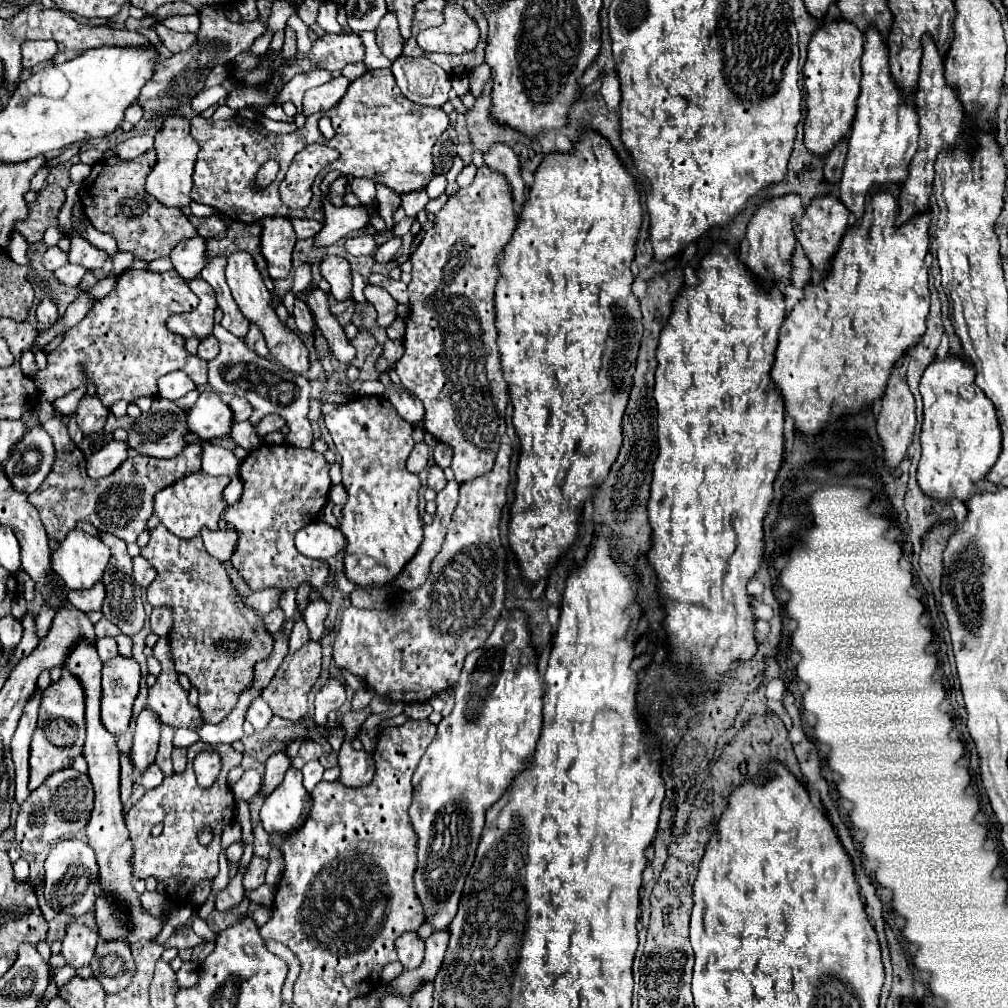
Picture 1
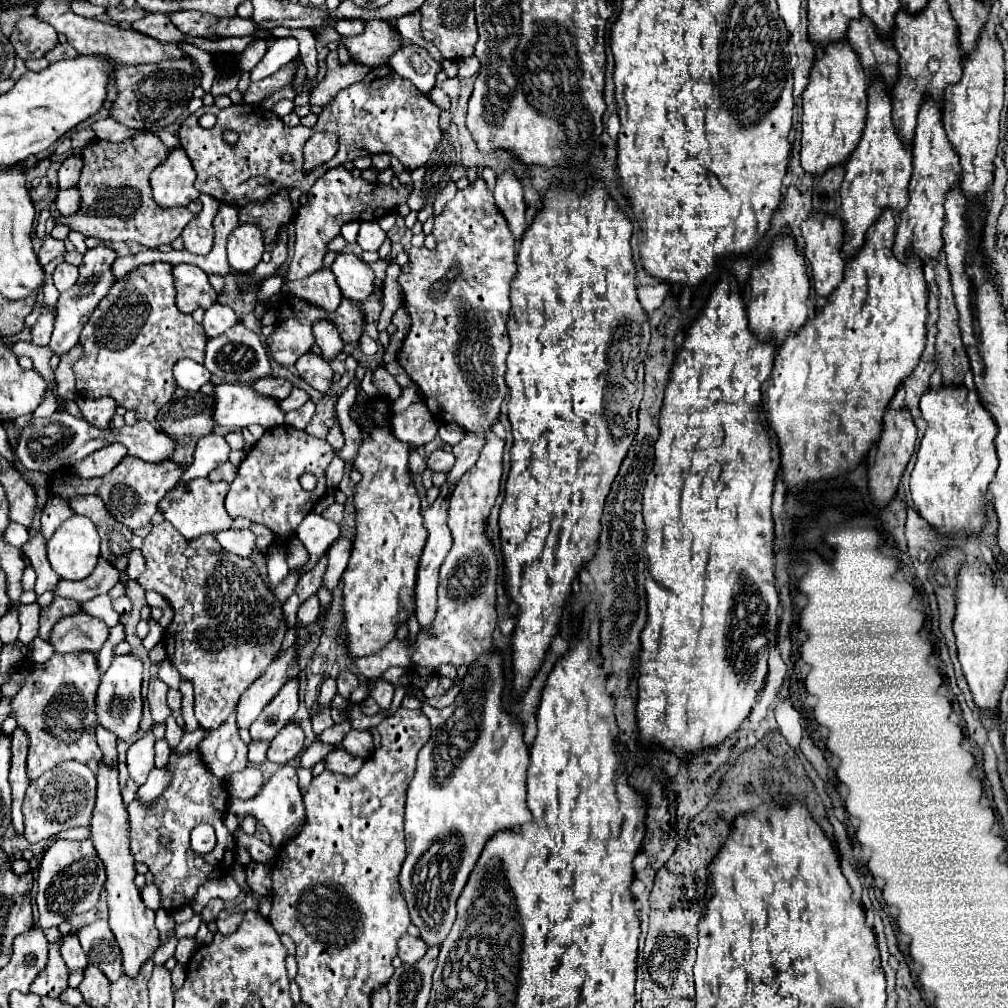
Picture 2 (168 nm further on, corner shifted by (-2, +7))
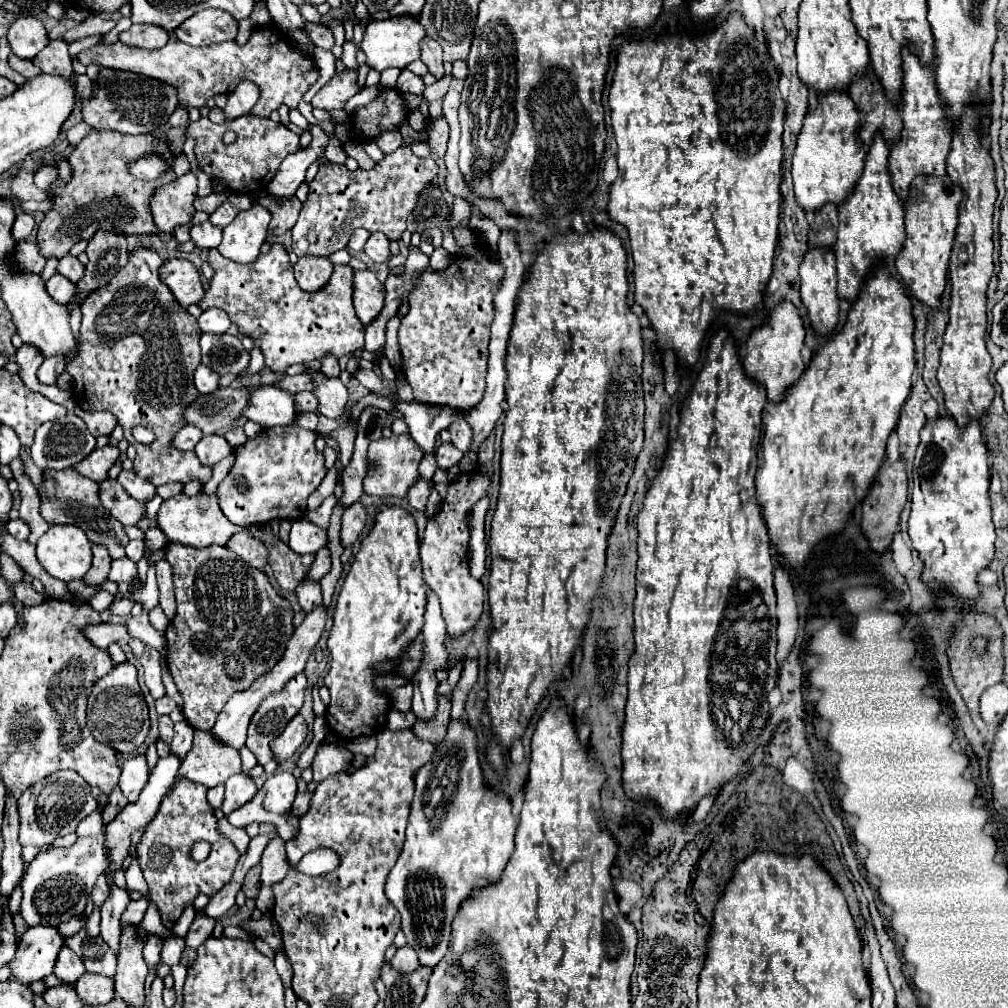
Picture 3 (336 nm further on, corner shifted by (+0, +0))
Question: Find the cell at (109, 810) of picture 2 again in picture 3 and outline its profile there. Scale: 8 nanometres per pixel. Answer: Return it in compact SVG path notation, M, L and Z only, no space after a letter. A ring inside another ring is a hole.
M125 925L121 931L119 953L117 953L117 975L115 975L115 995L129 1005L145 1003L145 979L149 967L143 959L143 939L137 935L137 925Z

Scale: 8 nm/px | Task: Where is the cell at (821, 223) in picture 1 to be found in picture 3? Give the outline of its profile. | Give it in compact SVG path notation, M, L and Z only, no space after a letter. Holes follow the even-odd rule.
M809 247L799 265L801 277L801 301L807 307L813 329L819 335L827 335L835 323L839 313L839 297L837 297L837 271L835 271L835 253L829 247Z

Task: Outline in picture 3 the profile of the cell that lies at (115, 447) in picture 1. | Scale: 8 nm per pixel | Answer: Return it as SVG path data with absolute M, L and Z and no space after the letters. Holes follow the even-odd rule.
M107 445L107 447L101 447L101 449L95 449L95 453L89 453L83 461L79 461L79 465L75 465L73 469L87 477L87 479L93 479L93 481L103 481L107 479L107 473L109 469L115 465L115 461L119 461L121 457L121 451L113 445Z

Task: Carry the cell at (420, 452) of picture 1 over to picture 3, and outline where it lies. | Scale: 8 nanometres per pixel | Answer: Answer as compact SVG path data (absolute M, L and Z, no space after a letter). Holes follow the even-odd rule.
M419 479L419 481L415 481L415 483L411 485L409 493L407 493L411 507L423 511L423 509L425 509L425 503L427 503L427 497L429 497L429 493L431 493L431 489L433 489L433 481L431 481L431 479Z

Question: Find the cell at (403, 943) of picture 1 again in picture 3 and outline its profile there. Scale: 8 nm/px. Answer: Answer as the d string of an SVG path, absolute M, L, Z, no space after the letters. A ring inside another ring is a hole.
M409 945L399 947L397 953L395 953L395 957L391 959L391 967L397 969L397 971L403 971L403 973L415 971L419 967L419 959L417 959L415 949L411 949Z

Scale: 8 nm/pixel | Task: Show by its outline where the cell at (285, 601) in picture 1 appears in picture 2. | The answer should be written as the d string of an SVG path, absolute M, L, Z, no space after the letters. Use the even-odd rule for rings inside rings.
M309 512L305 516L305 520L297 526L295 530L295 536L303 542L303 546L307 548L309 552L309 561L302 568L301 574L311 570L313 564L329 550L329 546L339 538L339 526L335 522L329 522L327 518L315 514L315 512Z

